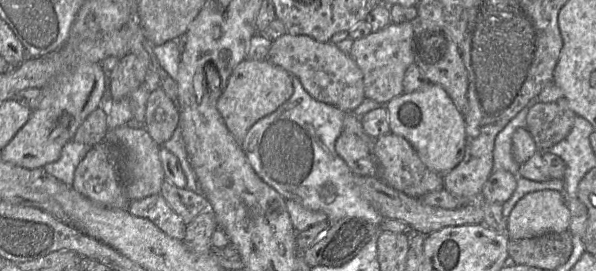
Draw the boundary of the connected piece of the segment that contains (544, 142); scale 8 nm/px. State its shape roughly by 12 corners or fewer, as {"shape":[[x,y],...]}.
{"shape":[[563,97],[535,103],[526,128],[539,151],[570,133],[576,115]]}

